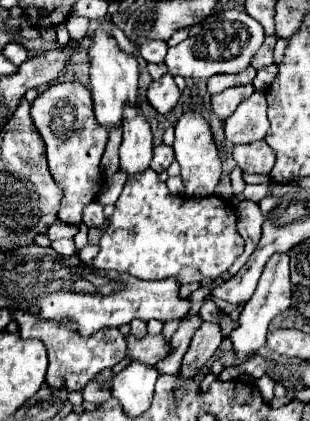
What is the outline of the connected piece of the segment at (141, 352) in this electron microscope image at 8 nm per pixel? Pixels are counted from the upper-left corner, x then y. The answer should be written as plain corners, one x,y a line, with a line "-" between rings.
163,334
157,336
145,336
145,338
135,338
127,336
127,356
131,360
139,360
143,364
157,364
169,354
169,342
163,338

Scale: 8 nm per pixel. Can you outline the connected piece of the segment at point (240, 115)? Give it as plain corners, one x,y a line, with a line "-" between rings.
255,90
227,120
225,120
225,138
233,144
248,144
265,138
269,130
265,92

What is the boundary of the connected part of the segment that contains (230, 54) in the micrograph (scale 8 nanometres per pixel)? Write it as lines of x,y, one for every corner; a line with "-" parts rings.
219,10
201,24
189,30
187,40
169,48
165,64
171,76
181,78
209,78
215,74
233,74
249,66
249,60
263,44
263,26
245,12

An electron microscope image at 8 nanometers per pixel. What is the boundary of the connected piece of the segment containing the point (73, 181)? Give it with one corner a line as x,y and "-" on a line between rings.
57,82
45,88
31,104
31,120
45,142
49,172
65,192
59,220
79,224
83,208
99,196
99,190
106,181
101,171
101,156
109,130
97,124
93,116
91,92
81,82

